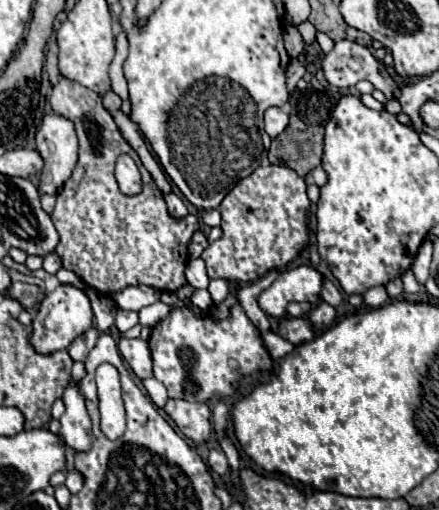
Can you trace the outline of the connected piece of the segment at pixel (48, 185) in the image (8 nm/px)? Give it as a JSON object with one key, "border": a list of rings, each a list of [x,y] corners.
{"border":[[[45,115],[37,131],[37,151],[45,161],[39,177],[39,193],[57,195],[77,165],[73,123],[59,115]]]}

